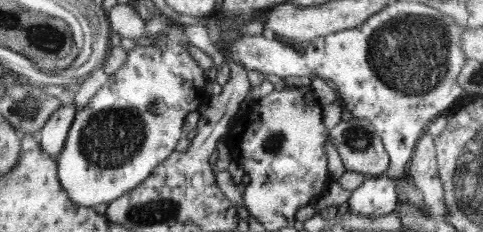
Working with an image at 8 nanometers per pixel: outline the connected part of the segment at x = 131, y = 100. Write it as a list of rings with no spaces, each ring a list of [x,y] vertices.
[[[177,21],[177,24],[177,27],[167,25],[160,32],[163,41],[158,39],[151,46],[138,45],[130,50],[123,66],[108,77],[85,106],[77,110],[60,158],[56,160],[59,185],[76,206],[92,209],[100,204],[109,205],[139,186],[176,151],[177,142],[183,136],[182,126],[187,114],[198,111],[213,97],[205,87],[208,80],[204,70],[189,53],[189,39],[185,37],[181,23]]]

